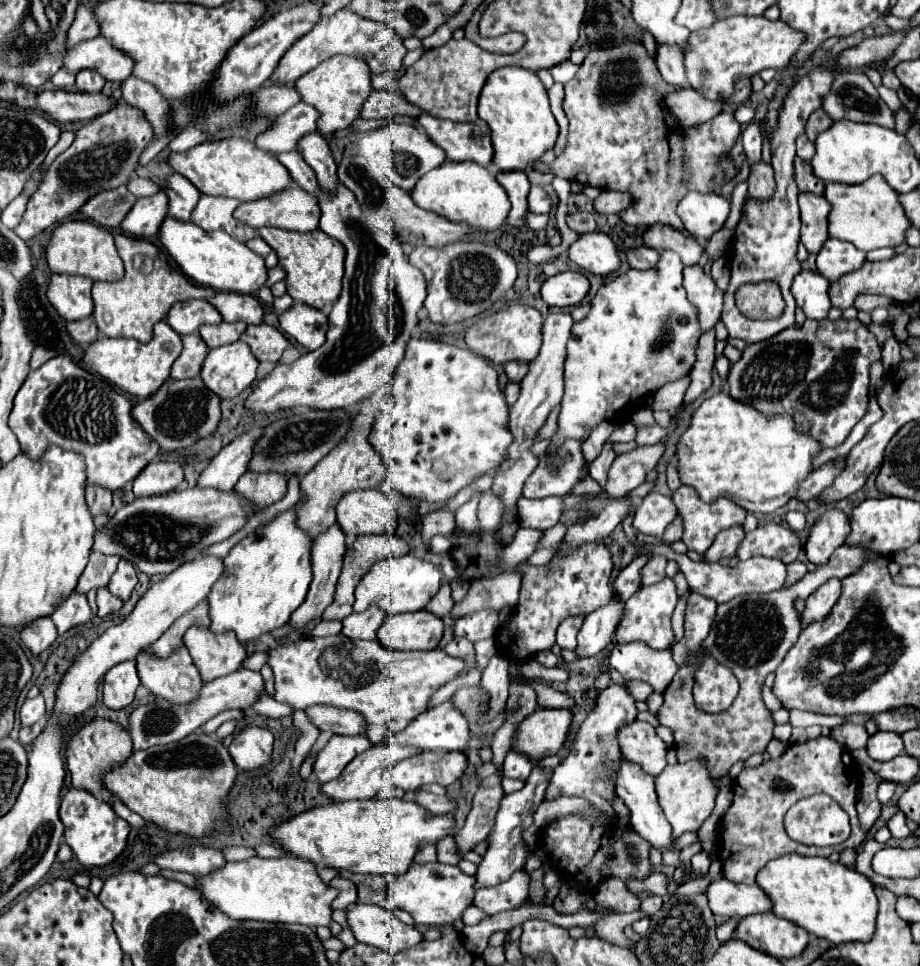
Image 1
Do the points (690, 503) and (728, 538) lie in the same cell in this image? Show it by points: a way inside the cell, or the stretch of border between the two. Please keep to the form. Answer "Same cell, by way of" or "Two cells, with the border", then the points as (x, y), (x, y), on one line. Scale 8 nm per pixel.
Two cells, with the border (702, 554), (705, 554), (711, 548), (711, 545), (713, 545), (713, 543), (715, 542), (717, 535), (723, 529), (728, 529), (733, 525), (743, 524)

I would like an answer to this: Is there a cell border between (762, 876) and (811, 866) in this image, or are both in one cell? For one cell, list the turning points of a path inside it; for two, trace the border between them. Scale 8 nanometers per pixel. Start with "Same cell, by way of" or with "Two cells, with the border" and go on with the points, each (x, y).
Same cell, by way of (785, 871)

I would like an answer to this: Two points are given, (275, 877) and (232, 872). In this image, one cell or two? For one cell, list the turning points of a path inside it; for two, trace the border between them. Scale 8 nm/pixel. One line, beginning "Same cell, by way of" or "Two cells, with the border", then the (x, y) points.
Same cell, by way of (255, 884)

